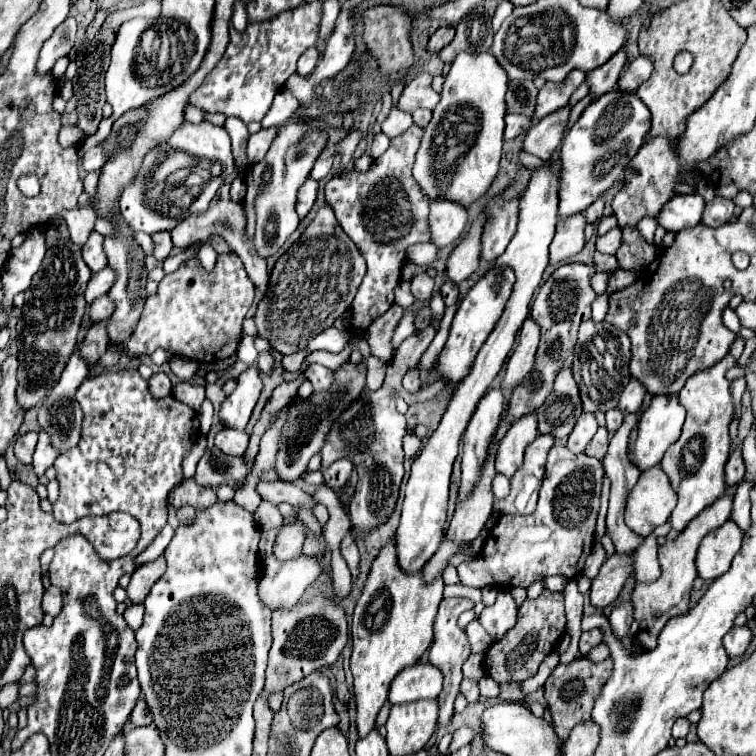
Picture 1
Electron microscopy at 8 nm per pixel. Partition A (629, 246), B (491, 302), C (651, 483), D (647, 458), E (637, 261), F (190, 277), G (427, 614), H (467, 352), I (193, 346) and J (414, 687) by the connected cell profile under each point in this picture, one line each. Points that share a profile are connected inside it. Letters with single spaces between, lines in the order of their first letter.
A E
B H
C
D
F I
G
J

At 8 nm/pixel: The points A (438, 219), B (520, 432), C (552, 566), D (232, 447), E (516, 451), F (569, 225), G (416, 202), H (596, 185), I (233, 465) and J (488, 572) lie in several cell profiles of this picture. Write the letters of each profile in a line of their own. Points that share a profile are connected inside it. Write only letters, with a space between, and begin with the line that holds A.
A
B E
C J
D
F
G
H
I

